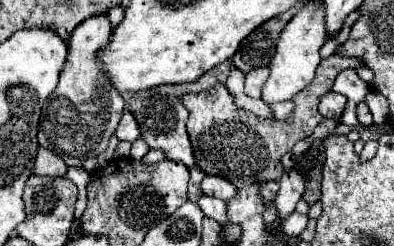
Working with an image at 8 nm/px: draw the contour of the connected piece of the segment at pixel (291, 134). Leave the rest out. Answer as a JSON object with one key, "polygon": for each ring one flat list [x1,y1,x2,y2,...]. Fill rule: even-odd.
{"polygon":[[339,53,325,57,315,73,309,89,297,93,297,105,293,117,289,121,269,121,261,119,245,109,239,109,225,85,215,85,209,93,187,93,183,97,183,105,189,109,187,133,193,145,195,161,207,175,219,175,231,181,237,189,255,183,277,181,283,175,281,157,291,151,297,141,311,135,317,123,321,121,321,113,317,111,319,99,331,91,333,81,339,71,347,67,361,67,363,63,357,57,343,57]]}

